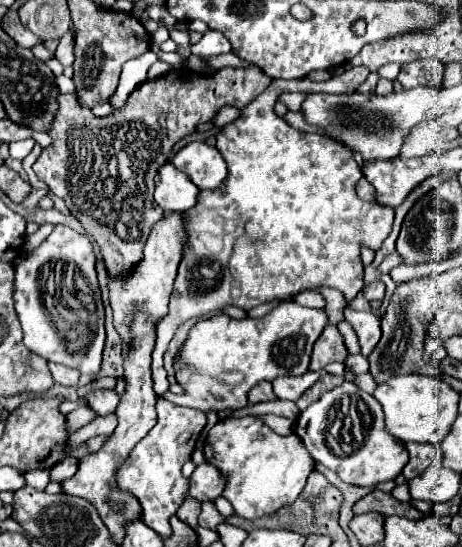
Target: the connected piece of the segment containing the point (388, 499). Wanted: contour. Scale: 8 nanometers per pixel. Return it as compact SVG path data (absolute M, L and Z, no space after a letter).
M379 489L371 491L369 495L365 495L363 499L359 499L353 507L355 515L361 513L369 513L369 511L407 511L407 515L399 515L399 517L407 517L407 519L421 519L423 513L419 513L417 509L413 509L409 503L401 503L397 499L393 499L393 495L383 493Z

